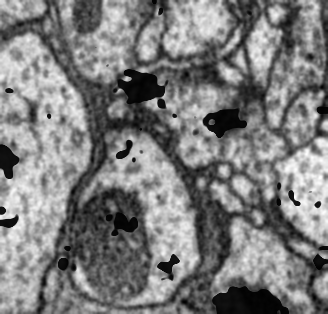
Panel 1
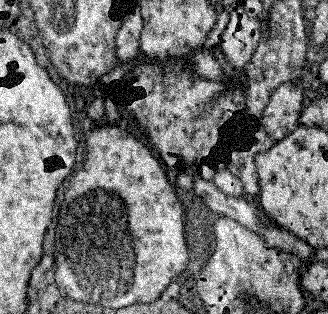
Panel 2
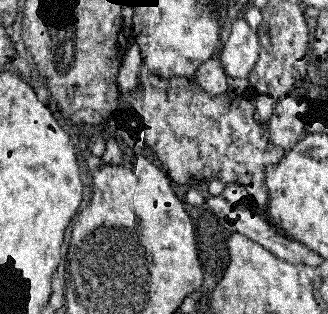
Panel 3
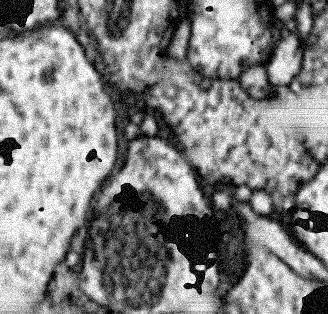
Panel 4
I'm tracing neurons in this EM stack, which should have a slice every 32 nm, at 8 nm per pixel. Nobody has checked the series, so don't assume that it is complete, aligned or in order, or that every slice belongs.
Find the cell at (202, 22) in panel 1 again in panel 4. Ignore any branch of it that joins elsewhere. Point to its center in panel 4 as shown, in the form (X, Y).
(233, 22)

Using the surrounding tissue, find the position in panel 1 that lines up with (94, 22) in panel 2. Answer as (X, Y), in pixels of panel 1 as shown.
(117, 22)

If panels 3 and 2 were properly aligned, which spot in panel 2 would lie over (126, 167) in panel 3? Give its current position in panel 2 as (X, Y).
(122, 130)

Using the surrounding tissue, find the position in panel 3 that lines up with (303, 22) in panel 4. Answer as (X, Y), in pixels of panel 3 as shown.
(250, 11)

